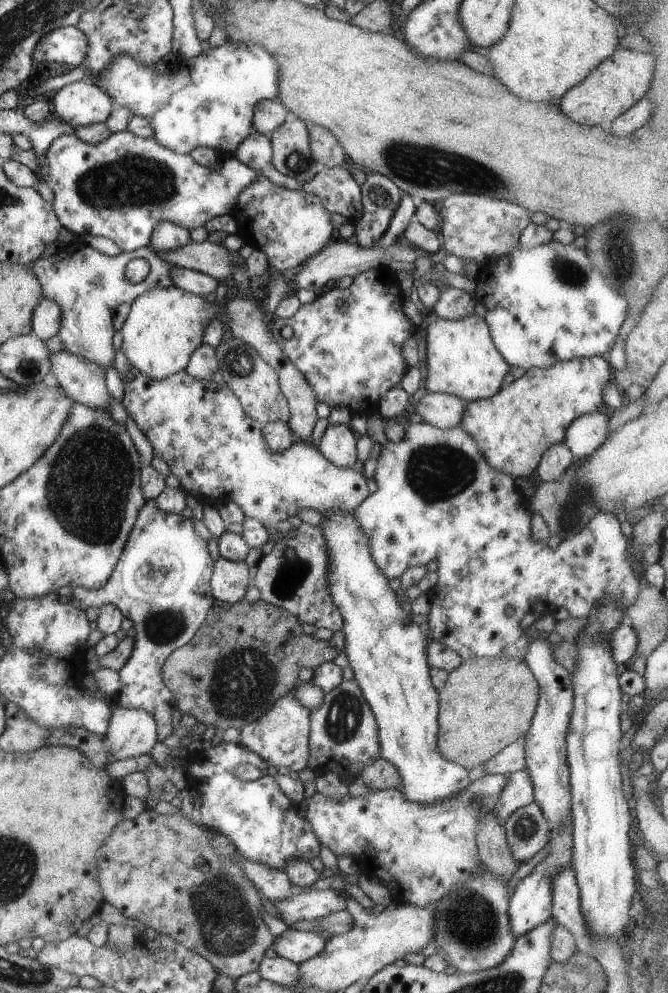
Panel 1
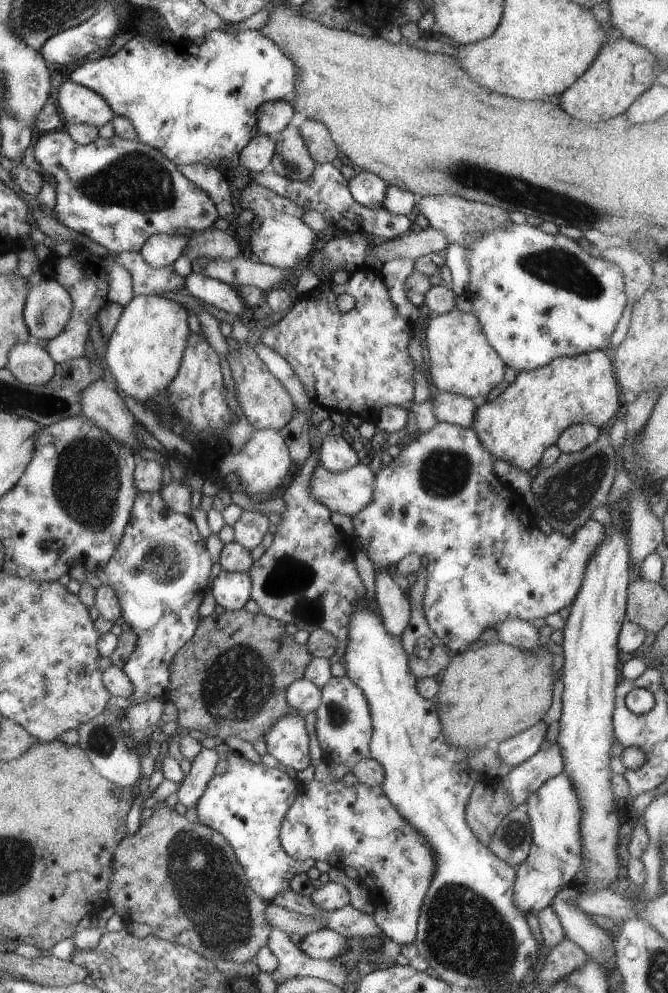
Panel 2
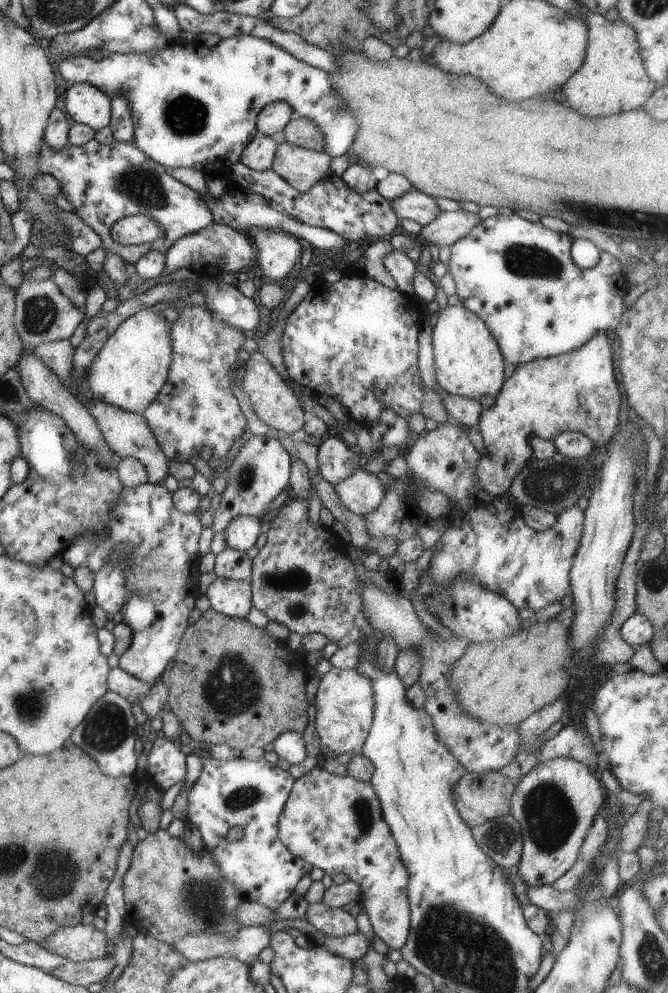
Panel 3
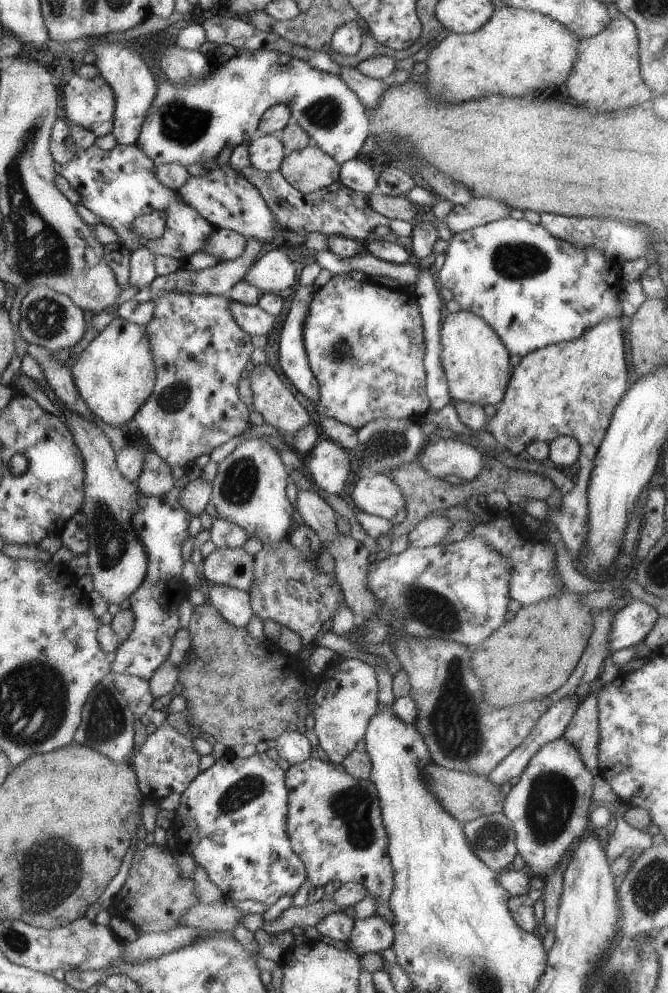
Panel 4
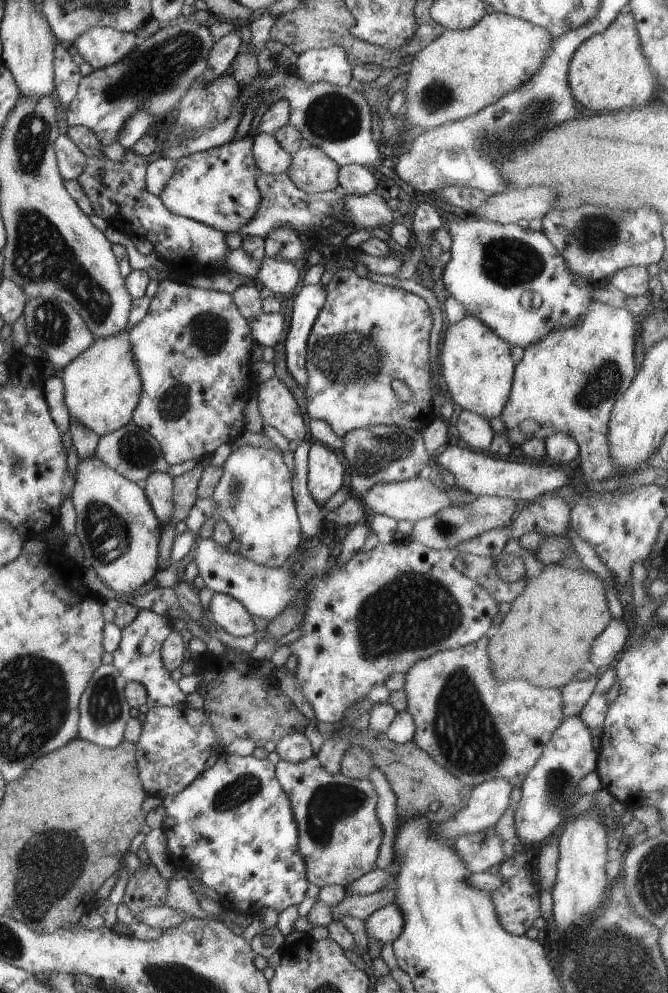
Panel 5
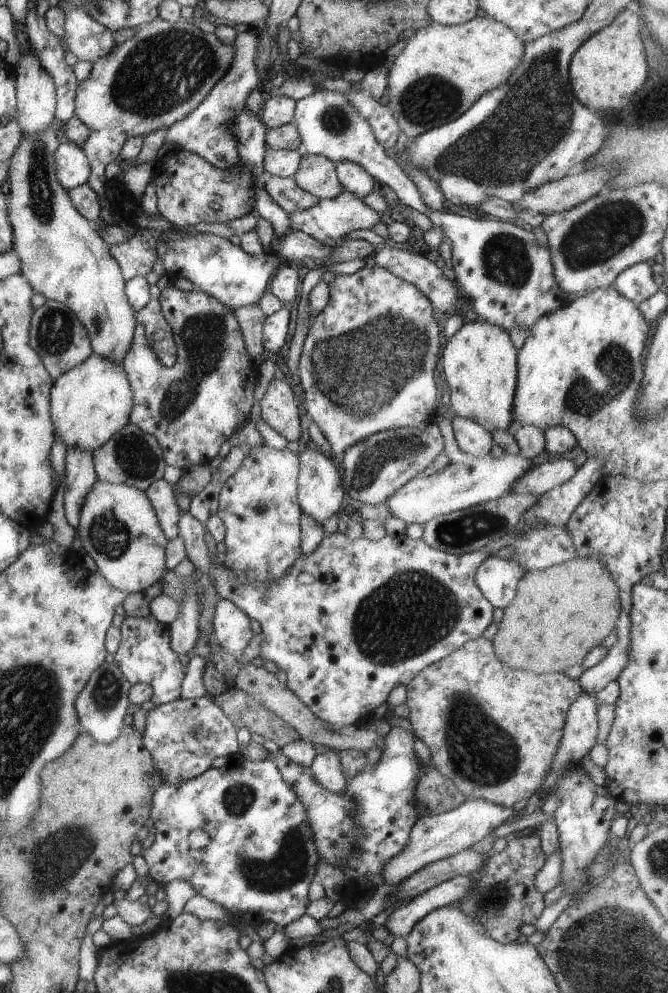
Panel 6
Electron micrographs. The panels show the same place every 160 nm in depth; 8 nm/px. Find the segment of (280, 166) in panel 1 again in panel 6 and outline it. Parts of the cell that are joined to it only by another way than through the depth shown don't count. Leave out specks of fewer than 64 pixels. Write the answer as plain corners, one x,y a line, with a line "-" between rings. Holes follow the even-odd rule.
304,153
291,178
301,190
318,199
336,197
344,189
338,183
335,163
323,155

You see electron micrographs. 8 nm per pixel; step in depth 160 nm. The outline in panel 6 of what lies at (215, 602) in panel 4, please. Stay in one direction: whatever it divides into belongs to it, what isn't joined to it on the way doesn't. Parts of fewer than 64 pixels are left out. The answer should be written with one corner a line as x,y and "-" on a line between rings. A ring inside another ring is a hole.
219,599
215,603
211,619
213,636
225,653
237,655
253,636
249,629
249,617
230,600

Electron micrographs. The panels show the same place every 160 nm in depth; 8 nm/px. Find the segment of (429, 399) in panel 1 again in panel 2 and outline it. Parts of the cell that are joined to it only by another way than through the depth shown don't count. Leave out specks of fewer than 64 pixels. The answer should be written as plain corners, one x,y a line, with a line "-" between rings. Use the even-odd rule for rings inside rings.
442,392
432,400
432,410
438,422
471,428
476,406
468,397

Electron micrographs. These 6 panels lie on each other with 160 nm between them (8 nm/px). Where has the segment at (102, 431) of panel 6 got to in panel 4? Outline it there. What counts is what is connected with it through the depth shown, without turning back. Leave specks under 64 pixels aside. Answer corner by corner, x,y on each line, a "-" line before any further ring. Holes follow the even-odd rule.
114,318
78,355
69,372
73,386
89,412
111,427
132,420
155,383
155,366
151,362
145,328
123,318

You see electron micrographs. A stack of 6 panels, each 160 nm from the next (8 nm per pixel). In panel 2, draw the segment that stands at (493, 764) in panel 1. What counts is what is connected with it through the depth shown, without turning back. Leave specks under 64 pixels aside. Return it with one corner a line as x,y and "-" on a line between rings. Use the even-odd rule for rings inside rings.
544,719
519,734
503,740
497,748
497,756
507,766
515,767
525,763
540,750
547,727
547,722

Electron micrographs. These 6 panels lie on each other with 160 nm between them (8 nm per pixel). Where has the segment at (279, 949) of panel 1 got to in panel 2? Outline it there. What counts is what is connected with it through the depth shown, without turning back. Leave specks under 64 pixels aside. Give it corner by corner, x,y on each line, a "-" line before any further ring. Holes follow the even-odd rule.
318,929
303,937
297,947
313,959
334,959
349,948
349,942
333,930

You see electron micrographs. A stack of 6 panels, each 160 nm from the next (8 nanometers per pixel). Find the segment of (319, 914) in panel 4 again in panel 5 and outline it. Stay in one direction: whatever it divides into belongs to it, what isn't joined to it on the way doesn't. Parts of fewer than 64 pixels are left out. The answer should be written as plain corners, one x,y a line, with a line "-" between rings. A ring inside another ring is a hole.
392,883
389,890
363,895
352,896
345,895
342,900
330,907
333,919
341,917
351,917
354,919
365,920
374,910
387,904
391,904
394,899
395,883

